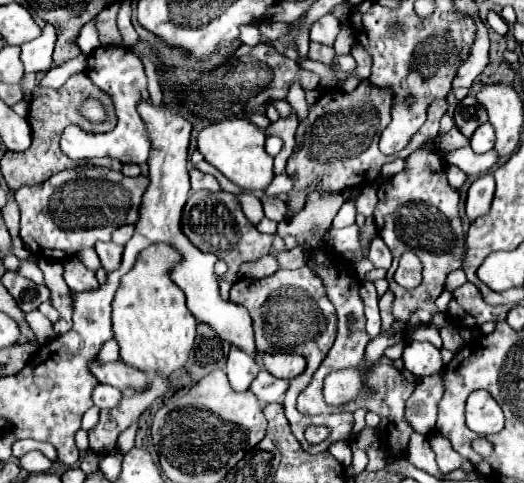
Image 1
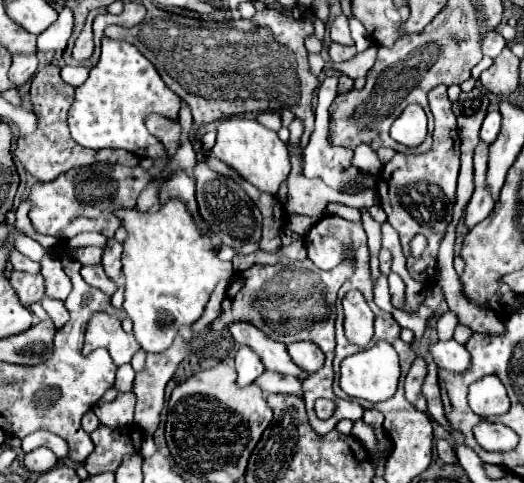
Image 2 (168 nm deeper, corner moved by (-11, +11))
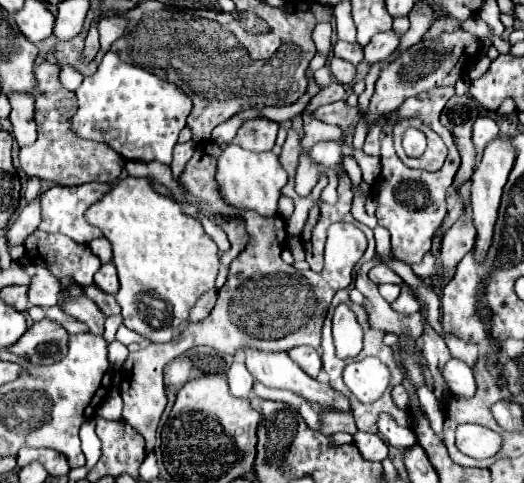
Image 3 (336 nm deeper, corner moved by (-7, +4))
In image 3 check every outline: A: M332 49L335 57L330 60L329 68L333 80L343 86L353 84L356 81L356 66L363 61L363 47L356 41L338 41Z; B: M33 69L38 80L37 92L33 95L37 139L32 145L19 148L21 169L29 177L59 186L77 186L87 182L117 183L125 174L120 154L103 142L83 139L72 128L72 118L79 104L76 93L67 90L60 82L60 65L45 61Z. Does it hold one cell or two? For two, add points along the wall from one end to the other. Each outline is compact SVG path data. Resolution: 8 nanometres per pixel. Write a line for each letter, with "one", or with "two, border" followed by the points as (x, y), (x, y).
A: two, border (334, 57), (340, 57), (355, 66)
B: one

